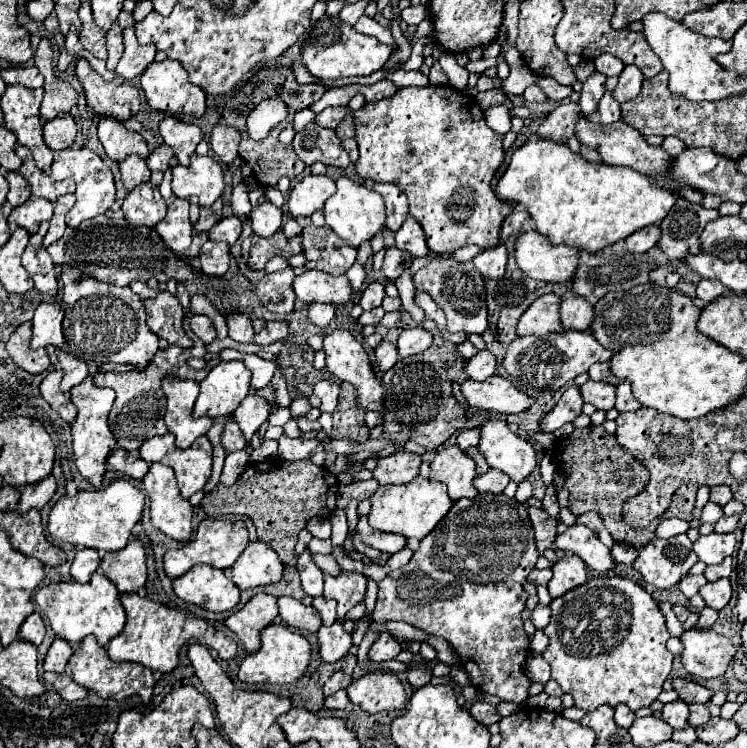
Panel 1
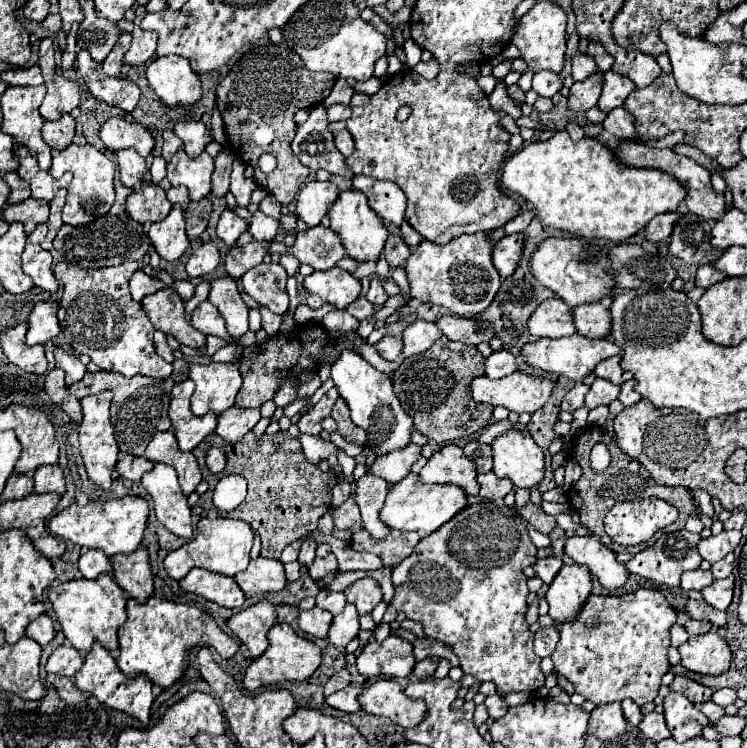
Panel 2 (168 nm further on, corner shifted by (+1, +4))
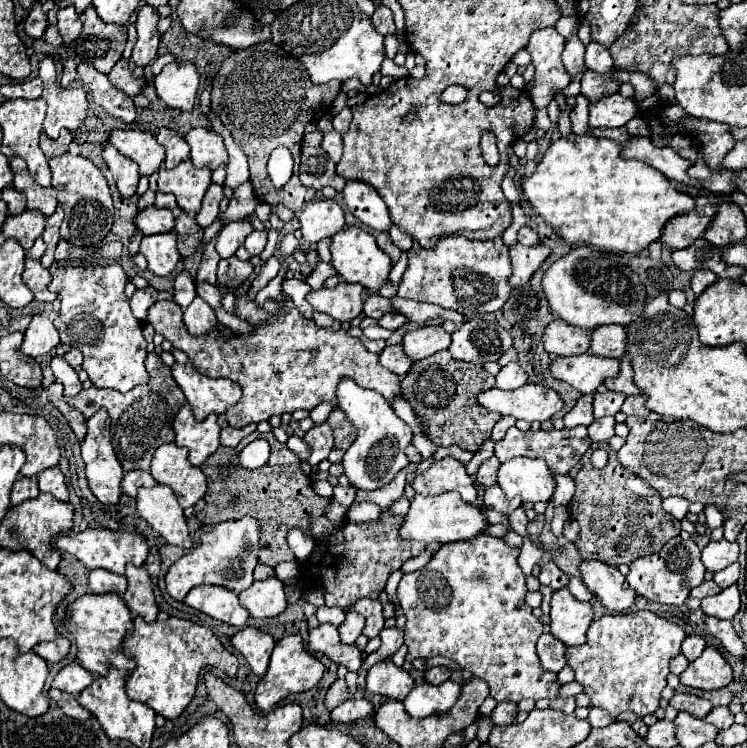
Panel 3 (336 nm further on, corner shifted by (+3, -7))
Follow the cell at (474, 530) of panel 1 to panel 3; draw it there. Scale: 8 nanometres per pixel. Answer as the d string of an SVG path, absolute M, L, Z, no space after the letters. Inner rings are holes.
M480 533L474 539L446 543L442 545L432 559L418 571L402 577L398 585L398 599L406 615L404 645L408 647L406 661L416 657L448 657L456 661L462 669L474 673L488 683L490 695L500 701L518 703L522 699L556 699L560 685L556 683L556 673L542 671L536 641L542 635L542 623L532 615L532 609L526 605L526 577L518 565L518 547L510 547L502 537L492 537Z

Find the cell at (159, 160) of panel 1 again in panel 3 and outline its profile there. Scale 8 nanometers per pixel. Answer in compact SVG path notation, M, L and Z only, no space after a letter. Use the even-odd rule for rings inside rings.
M160 129L156 135L156 141L166 149L166 159L164 159L164 167L172 169L176 167L180 161L188 159L190 147L186 147L186 141L182 135L178 135L172 129Z

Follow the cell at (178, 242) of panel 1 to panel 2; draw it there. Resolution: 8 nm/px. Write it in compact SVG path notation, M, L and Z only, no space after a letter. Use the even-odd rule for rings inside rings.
M172 208L170 216L162 222L154 222L148 230L148 238L158 252L158 256L166 262L178 260L188 248L188 236L184 230L184 212L182 208Z

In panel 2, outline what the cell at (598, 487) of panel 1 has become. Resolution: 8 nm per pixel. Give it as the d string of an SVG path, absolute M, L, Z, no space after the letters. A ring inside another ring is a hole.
M592 426L584 428L584 434L578 436L576 444L572 446L570 456L582 466L582 478L580 478L580 480L576 482L576 486L572 486L572 490L570 490L570 504L572 504L572 508L580 514L580 520L582 520L582 524L590 530L590 534L596 536L596 538L600 538L600 542L602 542L606 548L610 548L612 552L638 554L638 552L644 550L646 546L655 544L662 534L676 532L676 530L684 528L684 522L686 522L688 512L694 510L694 500L692 500L692 494L690 494L688 488L658 486L658 484L652 480L650 472L648 472L644 466L640 466L634 458L630 458L628 454L624 454L624 452L618 448L618 444L614 442L614 438L610 438L608 434L604 434L604 432L598 430L598 428L596 428L596 430L592 430ZM596 442L604 442L604 444L608 446L608 450L610 450L610 456L612 456L610 466L608 466L604 472L594 472L594 470L590 468L590 450L594 448ZM646 496L658 496L660 500L664 500L664 502L676 506L678 512L680 512L678 518L676 518L676 522L657 532L654 538L651 538L648 542L632 546L632 548L624 548L624 546L620 546L620 544L612 544L612 540L608 540L608 534L604 532L604 516L606 516L608 508L612 508L612 506L618 504L618 502L628 502L628 500L646 498Z

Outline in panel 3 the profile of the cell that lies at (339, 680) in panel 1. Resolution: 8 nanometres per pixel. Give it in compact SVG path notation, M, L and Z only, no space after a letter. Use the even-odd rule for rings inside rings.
M338 679L336 683L330 685L330 689L326 693L326 699L324 699L324 705L326 705L328 711L332 711L334 707L338 707L340 703L344 703L348 699L350 699L350 691L346 687L346 681L344 679Z

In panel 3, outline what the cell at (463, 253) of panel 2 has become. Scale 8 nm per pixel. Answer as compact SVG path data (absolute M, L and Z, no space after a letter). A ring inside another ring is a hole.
M452 235L440 239L432 249L422 249L414 241L414 247L408 251L408 269L400 281L398 297L454 309L468 321L476 315L502 309L512 291L508 285L510 273L510 257L502 237L492 241L468 241Z

